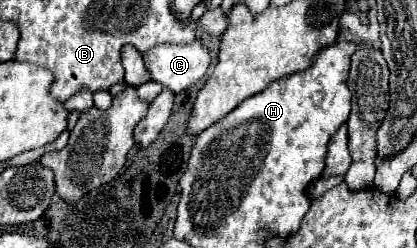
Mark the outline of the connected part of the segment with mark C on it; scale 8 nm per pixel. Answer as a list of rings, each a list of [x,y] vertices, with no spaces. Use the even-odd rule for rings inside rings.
[[[200,43],[188,45],[156,45],[142,53],[144,65],[152,81],[180,93],[204,77],[210,65],[210,53]]]

